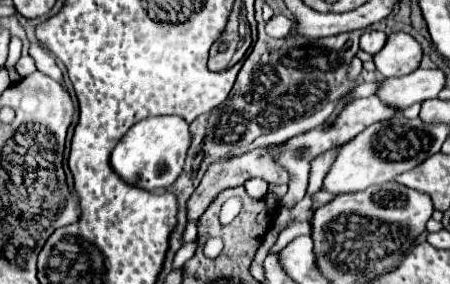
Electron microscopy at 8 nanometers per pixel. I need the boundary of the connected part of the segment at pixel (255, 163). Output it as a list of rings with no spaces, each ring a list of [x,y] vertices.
[[[273,146],[255,148],[255,150],[249,150],[249,152],[241,154],[241,156],[235,156],[235,158],[229,158],[229,160],[217,160],[217,162],[213,162],[213,164],[207,168],[207,172],[205,172],[201,184],[197,186],[197,190],[193,192],[193,196],[191,196],[189,202],[187,202],[187,210],[189,210],[189,212],[187,212],[187,218],[189,218],[189,220],[201,218],[201,214],[207,210],[207,206],[211,204],[211,200],[217,198],[219,192],[223,192],[225,188],[241,186],[241,184],[245,184],[249,178],[263,178],[263,180],[267,180],[267,182],[287,184],[287,182],[289,182],[289,174],[287,174],[287,170],[283,170],[283,166],[279,166],[279,164],[275,162],[275,158],[273,158],[273,154],[271,154],[271,148],[273,148]]]

